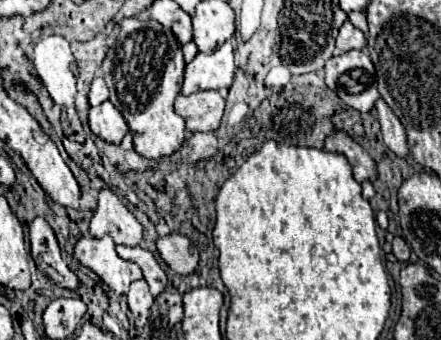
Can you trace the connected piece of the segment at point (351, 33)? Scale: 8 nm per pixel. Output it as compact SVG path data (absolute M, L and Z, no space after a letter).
M348 20L340 26L340 34L336 38L336 52L342 54L342 52L350 52L350 50L362 50L366 46L366 38L364 34L354 28Z

